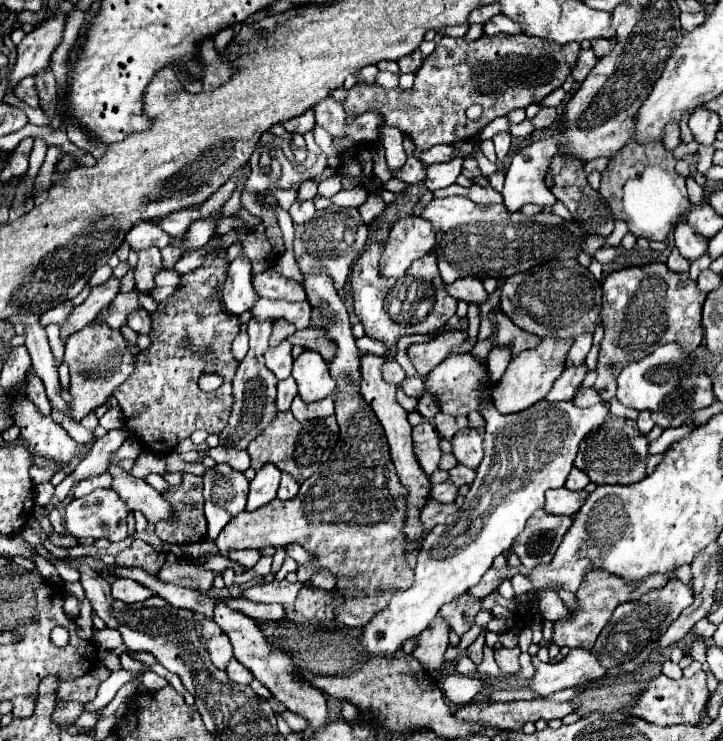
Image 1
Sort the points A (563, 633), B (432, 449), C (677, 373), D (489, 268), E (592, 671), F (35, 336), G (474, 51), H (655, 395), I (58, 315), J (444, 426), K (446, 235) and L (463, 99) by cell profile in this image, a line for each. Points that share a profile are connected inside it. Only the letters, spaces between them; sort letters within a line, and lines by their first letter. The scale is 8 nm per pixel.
A
B
C H
D K
E
F
G L
I
J

